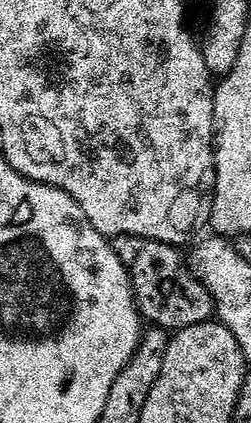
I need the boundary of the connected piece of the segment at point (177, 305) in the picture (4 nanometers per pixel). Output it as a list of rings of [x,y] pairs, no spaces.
[[[135,234],[113,235],[112,245],[130,277],[138,313],[150,326],[160,326],[167,332],[173,332],[192,324],[211,321],[214,314],[212,296],[190,270],[187,259],[178,251],[181,249],[177,245]]]

